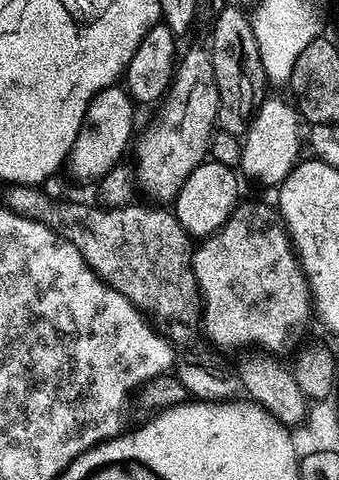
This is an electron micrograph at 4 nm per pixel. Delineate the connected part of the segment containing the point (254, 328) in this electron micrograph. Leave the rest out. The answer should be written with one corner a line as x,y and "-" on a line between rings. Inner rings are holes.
246,201
238,205
229,220
195,249
194,275
204,303
204,330
218,346
248,346
256,342
262,345
259,347
274,352
286,333
312,314
306,274
294,252
286,224
273,205

